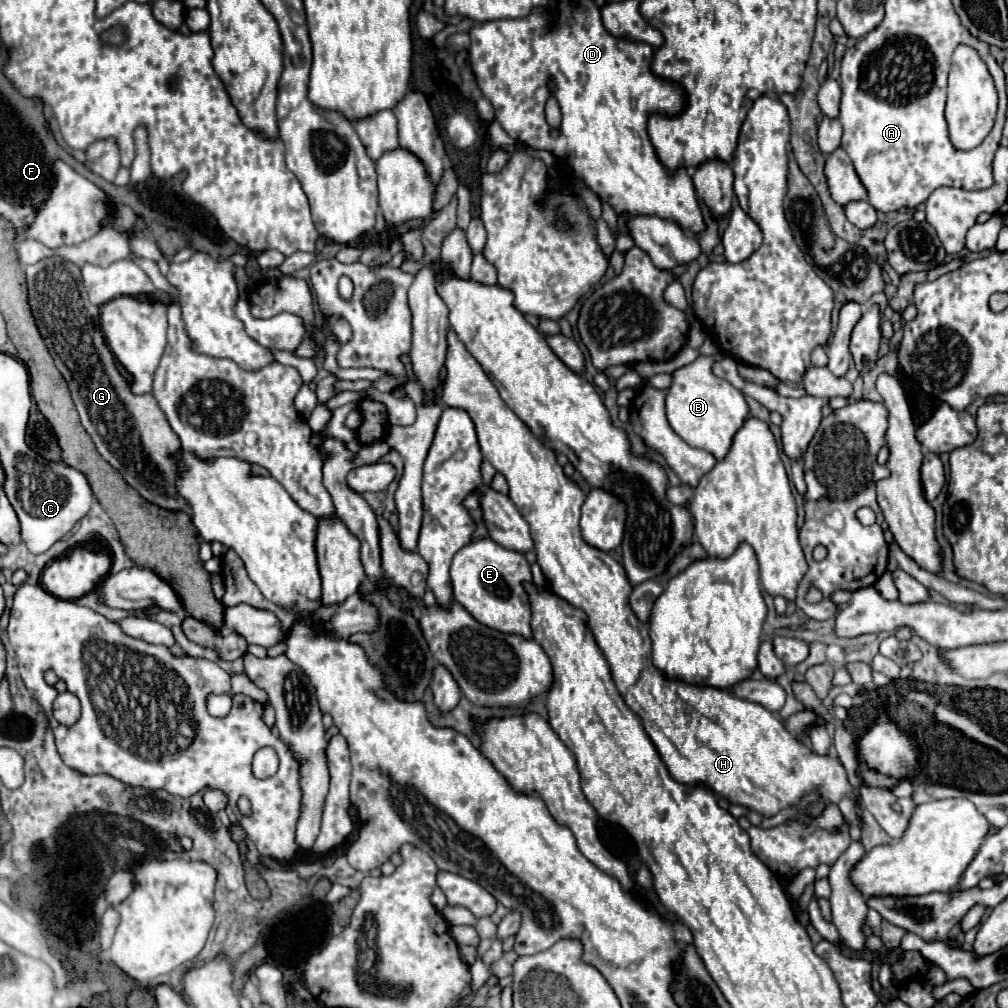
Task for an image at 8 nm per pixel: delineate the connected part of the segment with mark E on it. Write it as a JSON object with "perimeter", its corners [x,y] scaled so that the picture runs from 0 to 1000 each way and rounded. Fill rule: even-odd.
{"perimeter":[[[481,534],[457,544],[447,560],[449,593],[483,623],[529,633],[527,629],[527,599],[519,583],[521,573],[527,573],[527,562],[517,548],[501,546],[491,536]]]}

